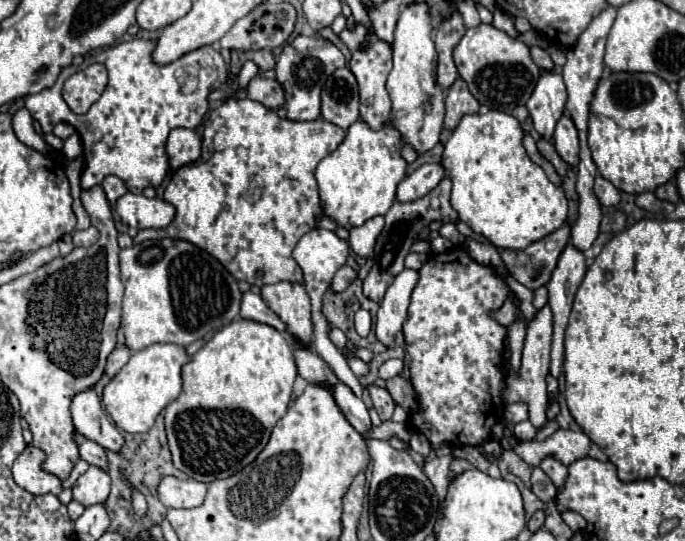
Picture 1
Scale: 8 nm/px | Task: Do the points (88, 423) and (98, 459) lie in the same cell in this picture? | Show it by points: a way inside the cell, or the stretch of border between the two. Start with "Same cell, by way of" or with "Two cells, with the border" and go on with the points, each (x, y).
Two cells, with the border (76, 432), (78, 432), (80, 435), (83, 435), (86, 439), (89, 439), (89, 442), (98, 443), (98, 445), (107, 450), (108, 453)

